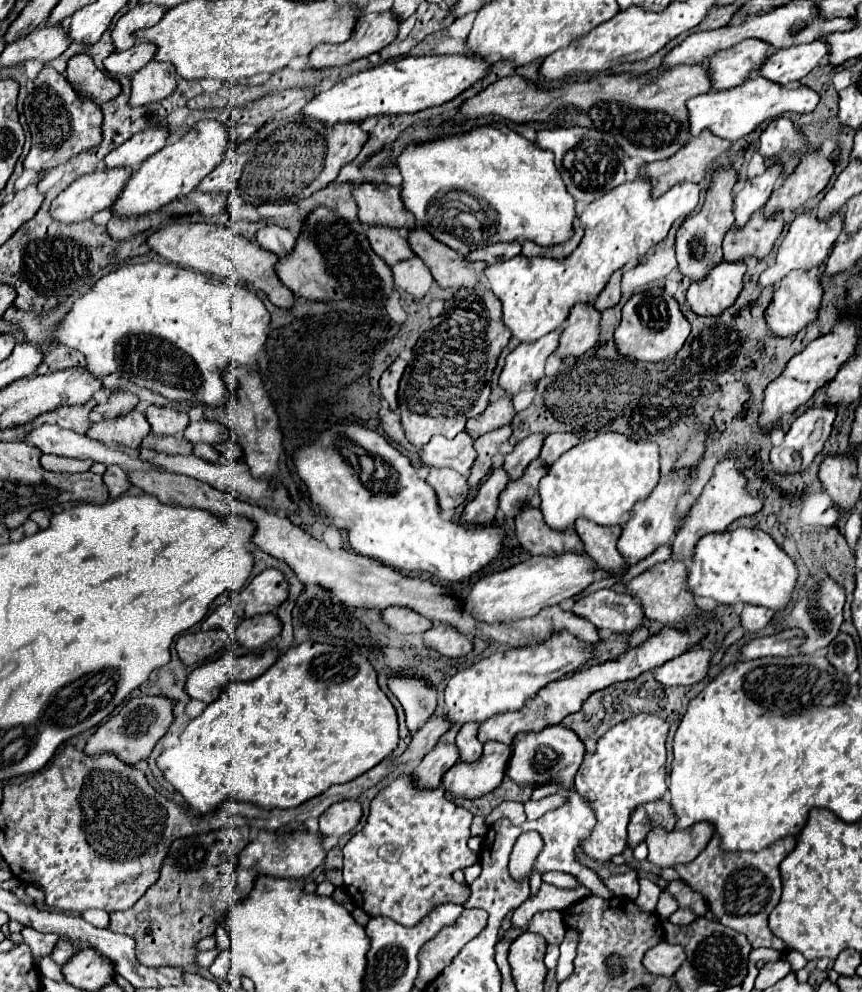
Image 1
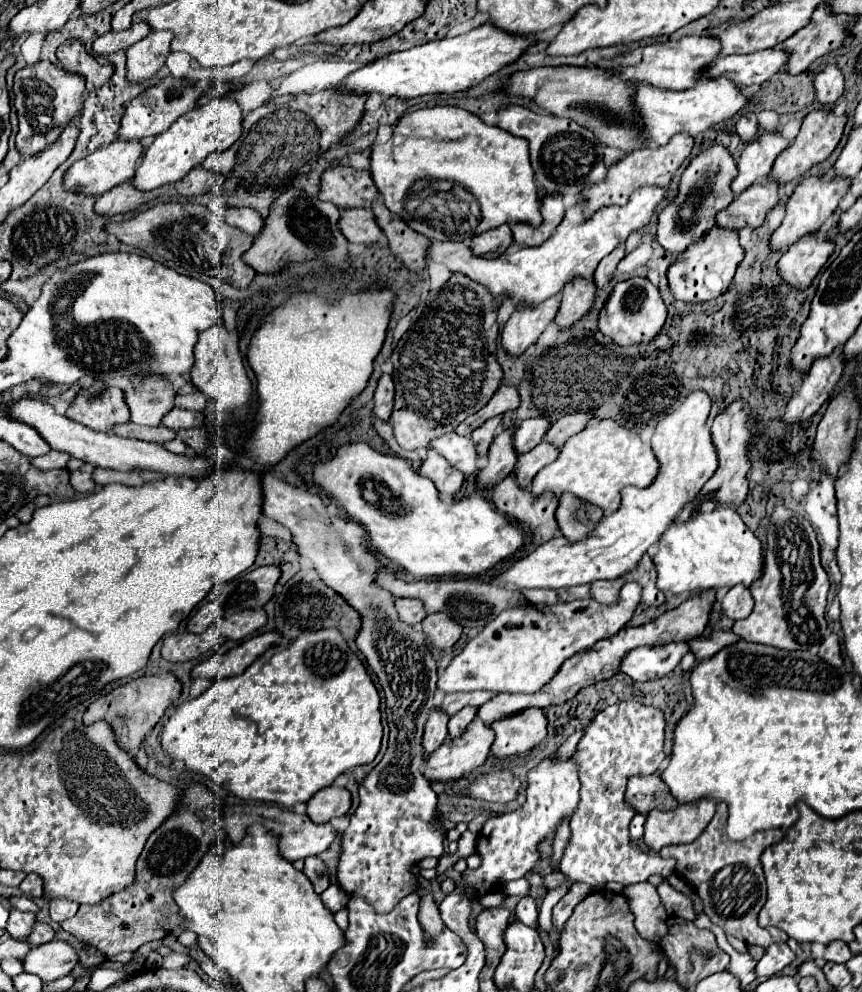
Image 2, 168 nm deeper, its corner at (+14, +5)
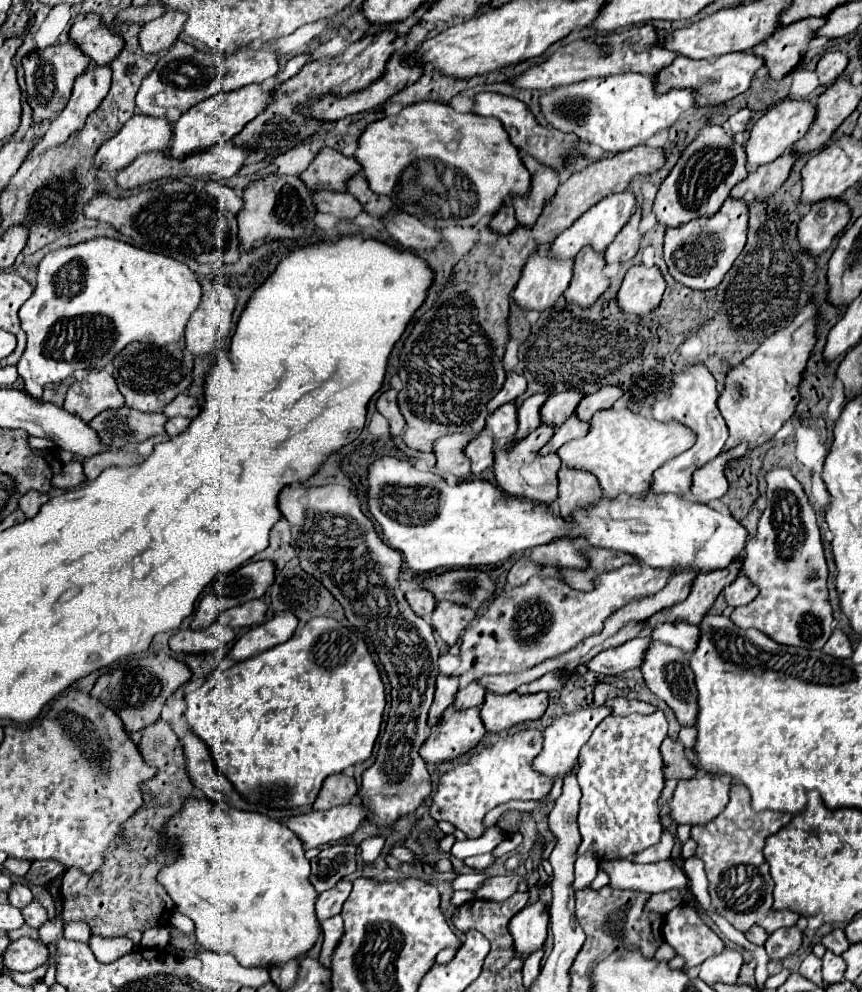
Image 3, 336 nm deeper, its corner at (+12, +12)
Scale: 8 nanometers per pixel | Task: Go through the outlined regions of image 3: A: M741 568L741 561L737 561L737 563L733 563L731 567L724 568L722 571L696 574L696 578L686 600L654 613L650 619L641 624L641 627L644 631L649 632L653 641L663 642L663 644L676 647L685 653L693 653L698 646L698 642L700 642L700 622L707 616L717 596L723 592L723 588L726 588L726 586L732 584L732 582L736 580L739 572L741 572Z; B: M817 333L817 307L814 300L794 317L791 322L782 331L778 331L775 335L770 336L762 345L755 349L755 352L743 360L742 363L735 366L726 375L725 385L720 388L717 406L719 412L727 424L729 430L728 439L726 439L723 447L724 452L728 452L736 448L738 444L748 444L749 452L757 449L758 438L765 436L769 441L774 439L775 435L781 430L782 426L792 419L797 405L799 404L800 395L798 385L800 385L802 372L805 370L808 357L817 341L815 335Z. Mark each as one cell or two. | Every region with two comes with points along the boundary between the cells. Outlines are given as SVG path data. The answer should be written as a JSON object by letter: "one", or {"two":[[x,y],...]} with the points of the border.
{"A":{"two":[[698,626],[685,621],[672,621],[661,623],[649,632]]},"B":"one"}

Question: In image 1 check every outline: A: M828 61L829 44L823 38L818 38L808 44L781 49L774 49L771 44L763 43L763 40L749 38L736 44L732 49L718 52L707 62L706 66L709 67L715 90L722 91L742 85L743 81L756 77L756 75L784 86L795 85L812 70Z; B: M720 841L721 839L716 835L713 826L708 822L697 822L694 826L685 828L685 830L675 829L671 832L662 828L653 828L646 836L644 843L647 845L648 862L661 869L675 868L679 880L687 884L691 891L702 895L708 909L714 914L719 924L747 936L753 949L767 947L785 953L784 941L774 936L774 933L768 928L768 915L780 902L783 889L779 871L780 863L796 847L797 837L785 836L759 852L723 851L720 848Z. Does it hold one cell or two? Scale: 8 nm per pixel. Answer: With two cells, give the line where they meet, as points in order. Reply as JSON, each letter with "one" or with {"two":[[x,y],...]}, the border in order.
{"A":{"two":[[775,49],[758,69],[759,74]]},"B":{"two":[[715,833],[694,859],[674,867]]}}

